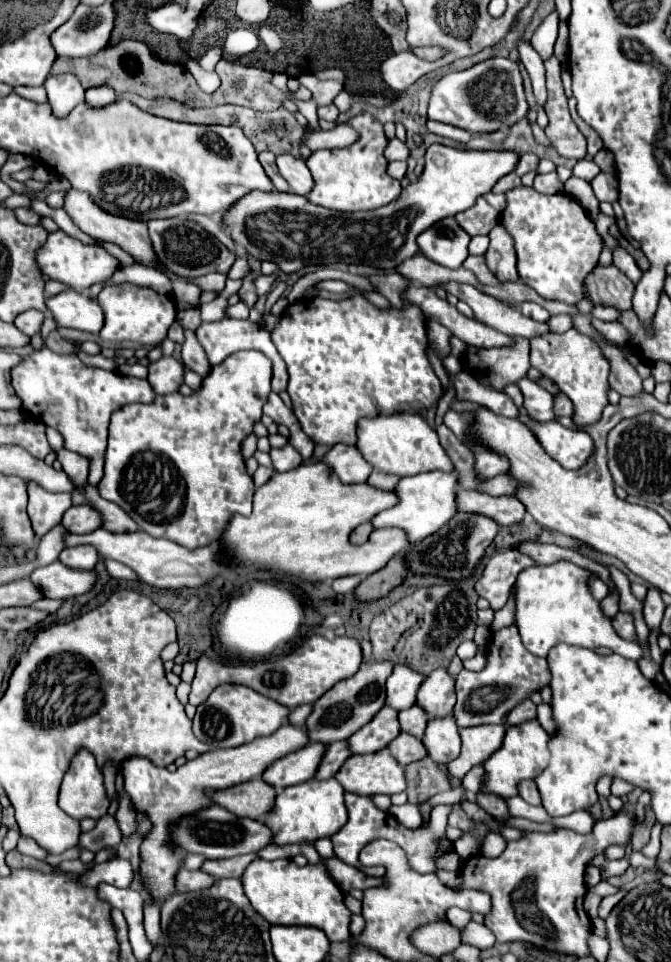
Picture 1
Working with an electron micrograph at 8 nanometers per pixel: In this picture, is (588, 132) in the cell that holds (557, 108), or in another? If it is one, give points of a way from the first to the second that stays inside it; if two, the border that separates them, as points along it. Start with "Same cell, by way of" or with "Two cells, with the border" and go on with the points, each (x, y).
Two cells, with the border (568, 99), (571, 116), (577, 128), (586, 138), (588, 153)

